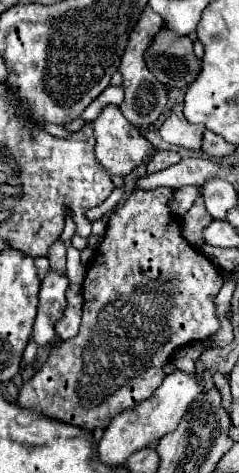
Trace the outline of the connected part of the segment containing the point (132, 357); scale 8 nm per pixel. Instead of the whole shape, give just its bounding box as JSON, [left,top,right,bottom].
[17,187,223,433]

